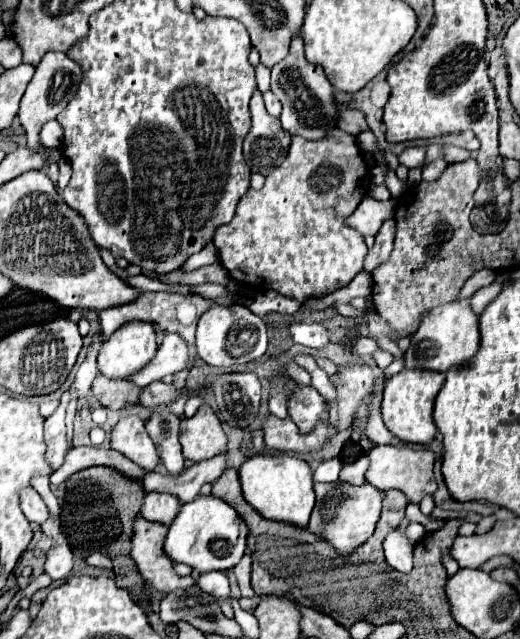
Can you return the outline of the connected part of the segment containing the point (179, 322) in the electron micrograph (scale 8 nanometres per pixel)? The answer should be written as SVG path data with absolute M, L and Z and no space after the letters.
M141 292L141 296L125 306L115 306L109 310L103 310L99 314L99 322L101 322L101 336L109 338L117 328L121 328L125 322L151 322L161 326L161 330L165 332L179 332L191 348L195 348L195 326L197 320L201 318L201 314L213 304L213 300L207 300L203 296L181 296L181 294L169 294L169 292Z

